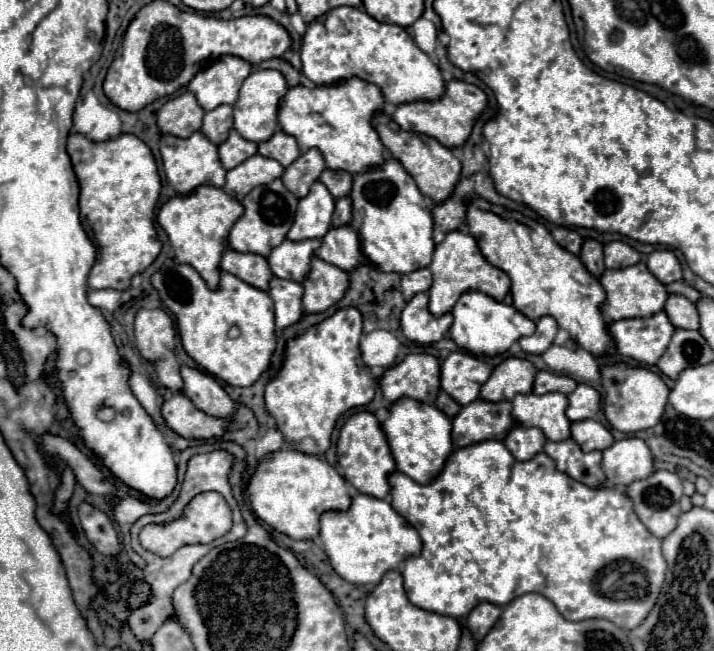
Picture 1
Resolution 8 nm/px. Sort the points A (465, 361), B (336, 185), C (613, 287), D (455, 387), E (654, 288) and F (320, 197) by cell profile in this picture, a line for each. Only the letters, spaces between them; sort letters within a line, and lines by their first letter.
A D
B
C E
F

